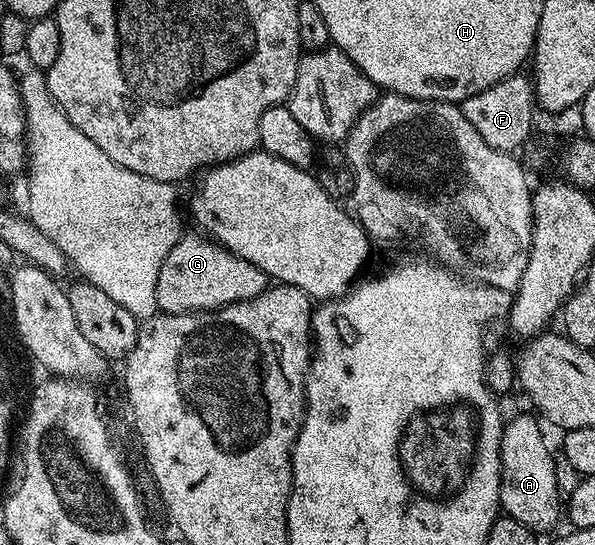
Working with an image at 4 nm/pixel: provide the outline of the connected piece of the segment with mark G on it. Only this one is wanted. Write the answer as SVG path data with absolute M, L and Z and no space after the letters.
M181 235L174 250L166 254L166 262L162 262L156 291L156 307L161 313L211 312L213 308L254 298L270 287L270 277L258 266L227 252L207 235L199 235Z

